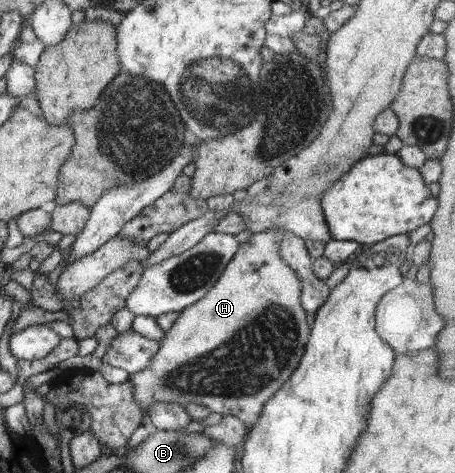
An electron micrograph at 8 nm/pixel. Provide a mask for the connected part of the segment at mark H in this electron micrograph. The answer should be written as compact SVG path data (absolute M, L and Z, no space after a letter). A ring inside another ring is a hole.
M287 229L269 230L253 234L247 243L239 247L212 289L181 312L180 318L165 332L151 363L143 371L129 375L127 384L131 397L141 406L145 417L143 424L149 426L149 408L159 401L182 406L187 403L204 405L215 413L235 414L245 425L255 424L263 405L283 387L299 365L310 336L307 314L300 303L301 278L278 253L280 233Z

